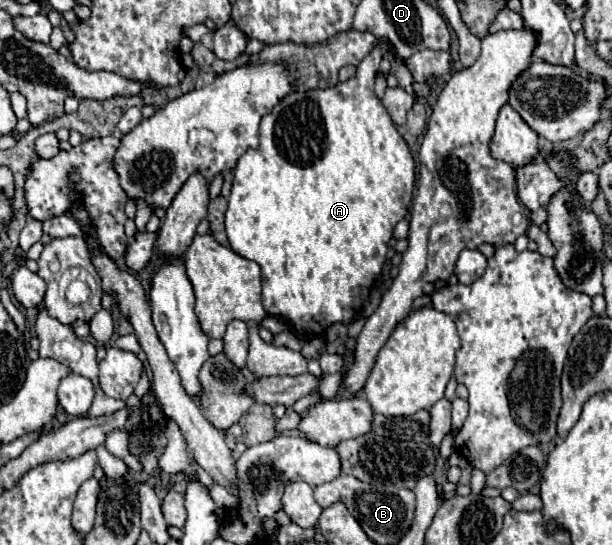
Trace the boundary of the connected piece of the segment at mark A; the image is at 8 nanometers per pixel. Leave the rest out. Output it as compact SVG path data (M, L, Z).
M374 48L356 68L356 74L348 78L346 82L338 82L336 86L324 88L324 90L308 90L300 92L294 90L288 96L284 96L270 114L266 114L260 122L260 146L256 150L246 150L234 168L234 180L232 180L232 194L228 198L228 210L226 210L226 232L230 240L230 248L238 252L240 256L254 260L262 268L262 302L268 314L280 316L290 322L292 330L298 332L304 338L320 336L330 324L344 322L350 324L362 308L362 302L368 298L370 288L378 274L382 272L382 264L386 260L388 242L392 238L394 226L398 220L402 220L408 214L412 192L414 192L414 180L416 180L416 164L408 150L406 140L398 134L392 118L388 116L386 108L374 94L374 76L382 60L382 50Z

